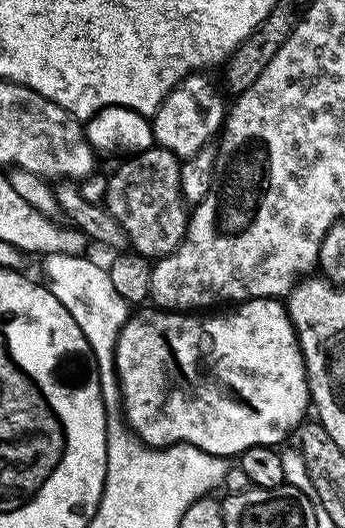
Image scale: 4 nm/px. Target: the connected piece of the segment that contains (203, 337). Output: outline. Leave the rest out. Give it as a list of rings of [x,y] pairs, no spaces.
[[[258,297],[236,304],[232,313],[219,313],[216,317],[147,308],[128,316],[115,348],[123,415],[131,432],[144,445],[192,445],[209,455],[235,459],[254,445],[282,446],[282,441],[303,424],[311,401],[307,368],[282,300]]]

